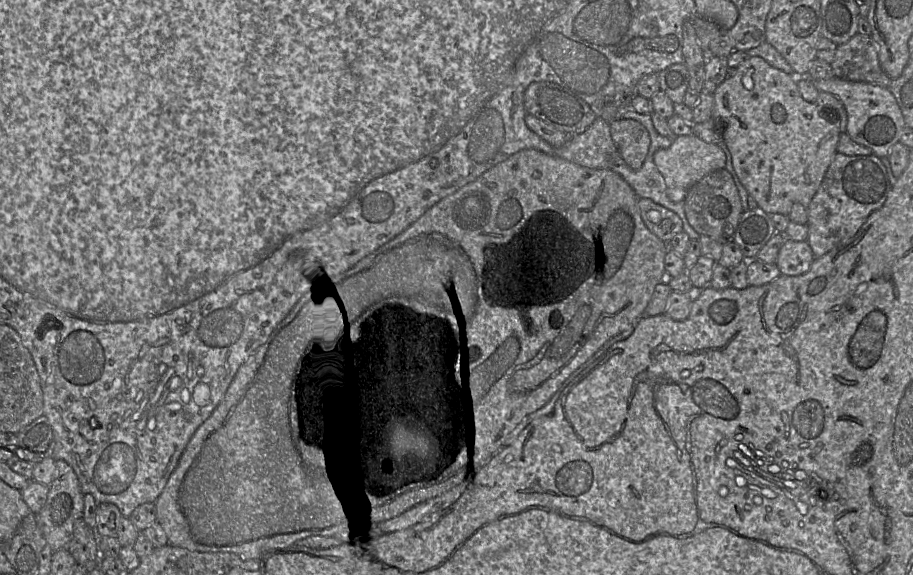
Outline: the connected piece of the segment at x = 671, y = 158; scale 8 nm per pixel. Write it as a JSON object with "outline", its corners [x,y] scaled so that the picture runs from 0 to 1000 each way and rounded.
{"outline":[[[760,233],[740,237],[733,256],[716,268],[716,283],[729,320],[729,336],[738,351],[749,350],[755,327],[772,304],[794,292],[795,271],[784,250],[770,245]]]}

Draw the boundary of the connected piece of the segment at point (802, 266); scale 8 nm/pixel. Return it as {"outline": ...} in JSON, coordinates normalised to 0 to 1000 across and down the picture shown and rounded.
{"outline":[[[860,416],[849,459],[855,477],[873,480],[884,473],[892,450],[893,445],[884,419]]]}

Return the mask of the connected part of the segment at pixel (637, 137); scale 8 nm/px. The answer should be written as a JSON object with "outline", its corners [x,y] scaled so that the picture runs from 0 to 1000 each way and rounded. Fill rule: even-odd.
{"outline":[[[691,205],[677,207],[667,214],[669,240],[680,273],[689,290],[700,294],[712,256],[709,224]]]}

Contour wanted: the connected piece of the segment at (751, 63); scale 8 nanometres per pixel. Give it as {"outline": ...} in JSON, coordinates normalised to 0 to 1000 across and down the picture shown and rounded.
{"outline":[[[823,97],[817,101],[809,115],[807,115],[805,120],[801,120],[798,130],[795,134],[795,137],[784,153],[783,160],[781,162],[781,169],[782,169],[782,181],[781,181],[781,195],[780,195],[780,205],[784,214],[784,226],[785,230],[790,235],[790,238],[792,240],[800,268],[801,268],[801,277],[802,277],[802,287],[803,292],[806,299],[806,304],[808,306],[812,320],[816,325],[816,329],[818,330],[818,334],[820,336],[820,339],[825,344],[825,348],[827,350],[828,357],[834,362],[835,365],[837,365],[839,370],[841,372],[849,372],[849,370],[853,370],[853,372],[858,372],[858,374],[863,374],[866,367],[867,357],[870,353],[876,353],[880,358],[884,360],[886,357],[886,353],[888,351],[890,341],[893,339],[893,336],[895,334],[899,317],[903,311],[903,306],[906,299],[906,294],[908,292],[915,268],[917,266],[917,250],[919,245],[919,238],[920,233],[922,231],[919,224],[918,216],[913,216],[909,210],[907,210],[906,207],[904,207],[900,200],[899,200],[899,190],[900,184],[896,184],[893,177],[885,177],[883,174],[881,174],[875,160],[874,150],[873,150],[873,141],[874,141],[874,132],[880,132],[880,130],[873,130],[872,125],[869,129],[862,129],[861,125],[859,125],[858,122],[854,122],[850,117],[844,115],[838,103],[836,103],[835,99],[831,97]]]}

